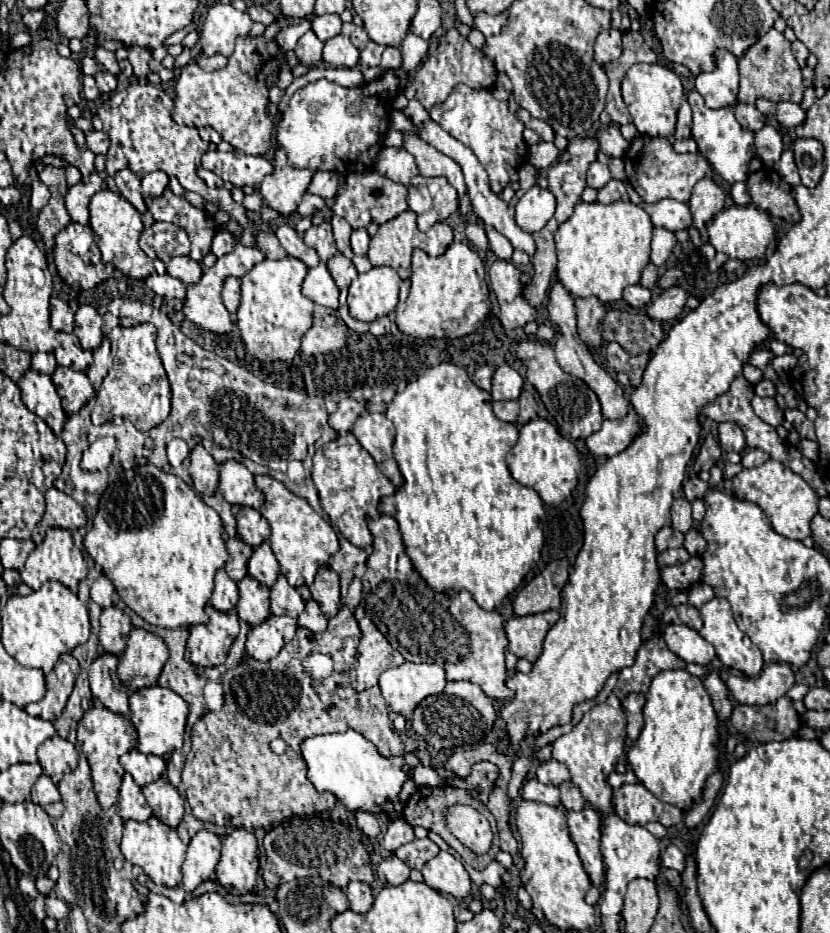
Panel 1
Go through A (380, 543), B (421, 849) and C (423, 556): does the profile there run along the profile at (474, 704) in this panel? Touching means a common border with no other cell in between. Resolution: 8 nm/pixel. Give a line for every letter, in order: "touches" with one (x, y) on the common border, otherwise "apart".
A: touches (474, 684)
B: apart
C: apart

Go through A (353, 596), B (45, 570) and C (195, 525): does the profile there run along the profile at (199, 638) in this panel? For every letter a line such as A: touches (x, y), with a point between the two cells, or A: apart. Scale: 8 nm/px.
A: apart
B: apart
C: touches (202, 623)

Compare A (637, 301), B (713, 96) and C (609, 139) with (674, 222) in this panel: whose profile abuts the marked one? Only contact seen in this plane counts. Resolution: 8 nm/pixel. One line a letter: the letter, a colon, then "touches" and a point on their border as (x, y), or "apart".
A: apart
B: apart
C: apart

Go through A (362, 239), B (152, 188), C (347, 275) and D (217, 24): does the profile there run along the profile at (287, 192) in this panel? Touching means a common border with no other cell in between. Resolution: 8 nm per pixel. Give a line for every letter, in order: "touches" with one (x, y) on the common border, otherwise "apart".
A: apart
B: apart
C: apart
D: apart

